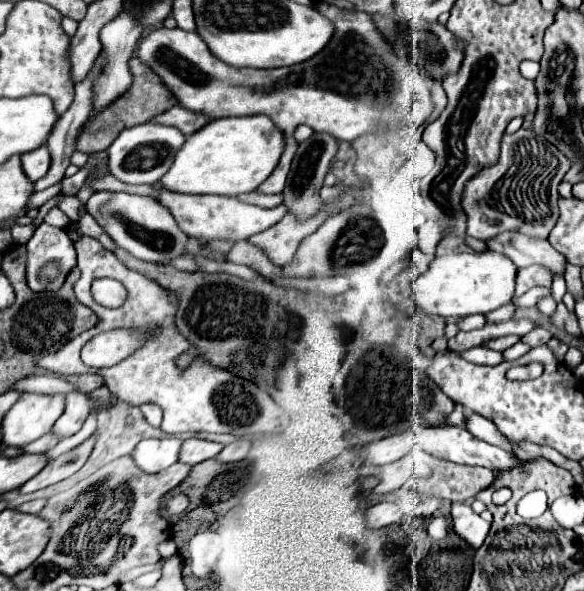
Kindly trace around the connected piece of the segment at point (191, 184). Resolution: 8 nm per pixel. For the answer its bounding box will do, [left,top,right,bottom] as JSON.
[159,116,285,196]

